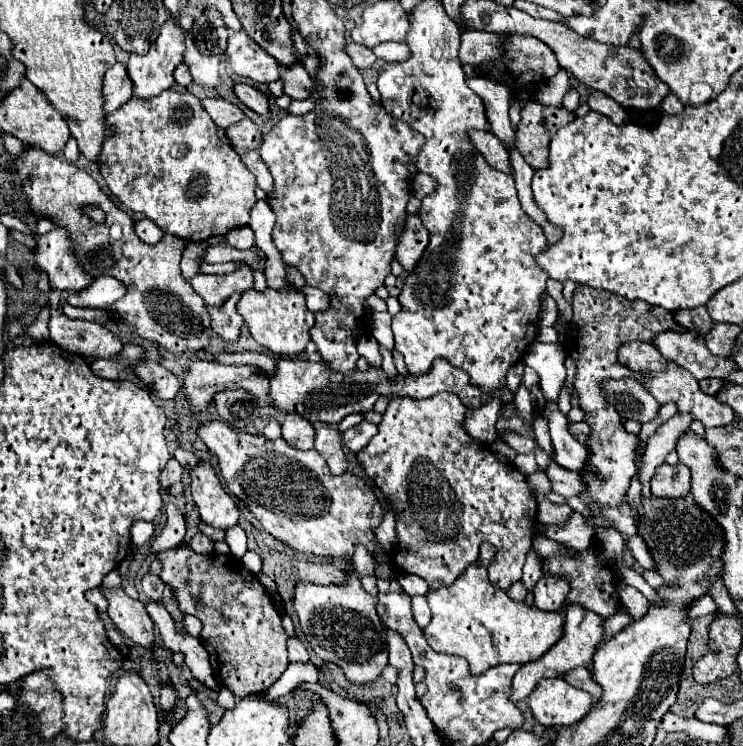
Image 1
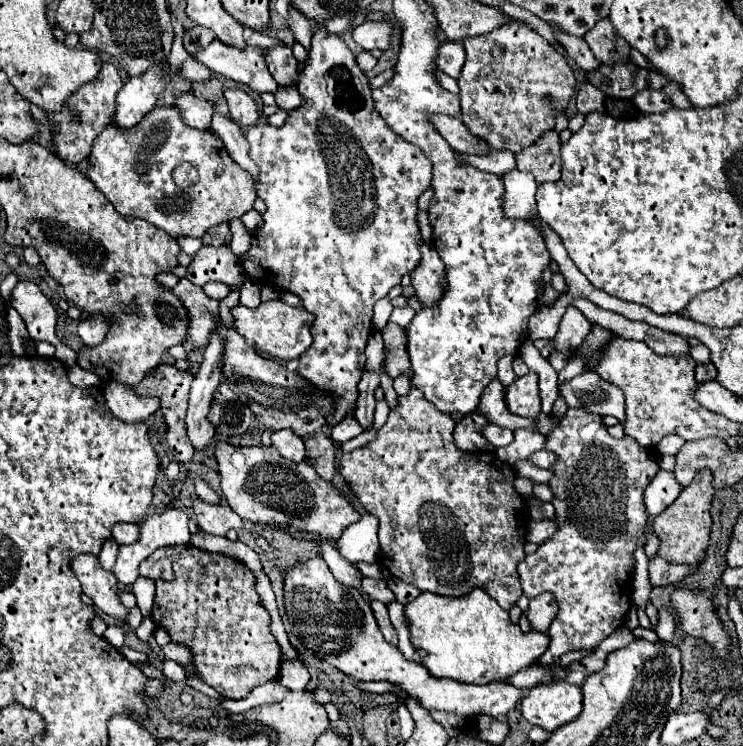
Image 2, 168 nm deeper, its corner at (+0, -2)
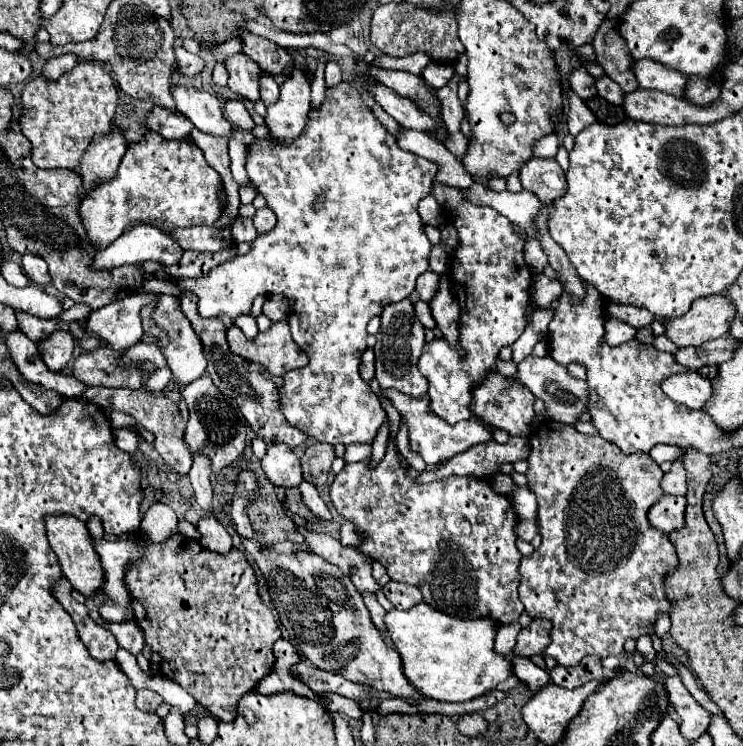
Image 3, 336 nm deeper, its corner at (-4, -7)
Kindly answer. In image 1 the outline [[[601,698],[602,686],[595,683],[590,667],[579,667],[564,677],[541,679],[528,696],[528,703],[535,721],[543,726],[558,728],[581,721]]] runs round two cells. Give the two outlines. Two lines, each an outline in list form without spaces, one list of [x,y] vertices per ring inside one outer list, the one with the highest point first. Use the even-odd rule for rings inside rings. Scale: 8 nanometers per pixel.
[[[579,667],[576,670],[571,670],[564,676],[564,680],[576,688],[581,688],[592,694],[595,702],[601,700],[602,686],[595,683],[590,667]]]
[[[564,677],[543,678],[528,696],[535,721],[547,727],[572,726],[594,706],[592,694],[569,684]]]

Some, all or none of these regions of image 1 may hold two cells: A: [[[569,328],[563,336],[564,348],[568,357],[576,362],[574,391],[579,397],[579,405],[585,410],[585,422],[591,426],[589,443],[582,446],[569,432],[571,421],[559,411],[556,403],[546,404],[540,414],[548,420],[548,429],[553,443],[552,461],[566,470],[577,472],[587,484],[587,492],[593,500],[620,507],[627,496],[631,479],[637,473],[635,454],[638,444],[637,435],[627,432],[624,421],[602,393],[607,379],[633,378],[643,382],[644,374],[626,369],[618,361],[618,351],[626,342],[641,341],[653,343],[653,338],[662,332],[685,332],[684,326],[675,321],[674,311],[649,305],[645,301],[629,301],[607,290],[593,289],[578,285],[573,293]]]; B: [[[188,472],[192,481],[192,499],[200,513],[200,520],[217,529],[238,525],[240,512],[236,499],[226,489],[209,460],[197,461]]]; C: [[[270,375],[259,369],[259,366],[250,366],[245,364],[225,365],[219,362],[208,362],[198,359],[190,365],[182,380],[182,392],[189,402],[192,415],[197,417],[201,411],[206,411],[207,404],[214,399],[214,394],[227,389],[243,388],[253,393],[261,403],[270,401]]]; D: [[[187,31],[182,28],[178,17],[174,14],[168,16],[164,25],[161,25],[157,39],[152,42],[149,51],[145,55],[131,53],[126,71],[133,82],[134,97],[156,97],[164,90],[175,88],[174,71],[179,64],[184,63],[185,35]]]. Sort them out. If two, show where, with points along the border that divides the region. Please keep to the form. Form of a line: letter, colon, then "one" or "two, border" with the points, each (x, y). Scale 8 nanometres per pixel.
A: two, border (587, 444), (589, 457), (582, 468), (581, 474)
B: one
C: one
D: one

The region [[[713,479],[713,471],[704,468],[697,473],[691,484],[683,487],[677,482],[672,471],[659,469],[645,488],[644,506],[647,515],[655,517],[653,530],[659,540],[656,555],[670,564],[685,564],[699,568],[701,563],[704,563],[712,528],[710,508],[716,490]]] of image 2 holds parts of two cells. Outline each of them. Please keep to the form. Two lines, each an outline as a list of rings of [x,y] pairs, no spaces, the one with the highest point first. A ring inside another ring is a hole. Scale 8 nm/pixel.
[[[709,468],[702,469],[691,484],[683,487],[672,506],[666,508],[653,520],[653,530],[659,540],[656,555],[670,564],[685,564],[699,568],[701,563],[704,563],[712,528],[710,508],[716,490],[713,479],[713,471],[710,471]]]
[[[659,469],[644,491],[643,498],[647,515],[659,516],[666,508],[672,506],[682,490],[683,486],[677,482],[672,471]]]

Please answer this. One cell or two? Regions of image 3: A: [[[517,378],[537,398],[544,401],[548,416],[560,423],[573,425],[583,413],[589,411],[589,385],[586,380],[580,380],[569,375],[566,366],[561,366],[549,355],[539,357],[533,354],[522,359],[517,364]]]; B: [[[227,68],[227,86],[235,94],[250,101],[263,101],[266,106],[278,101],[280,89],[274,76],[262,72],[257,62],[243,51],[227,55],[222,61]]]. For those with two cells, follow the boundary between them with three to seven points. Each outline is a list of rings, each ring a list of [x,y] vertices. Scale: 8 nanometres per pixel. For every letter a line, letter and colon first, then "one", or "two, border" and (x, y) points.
A: one
B: two, border (261, 71), (257, 78), (260, 100)

